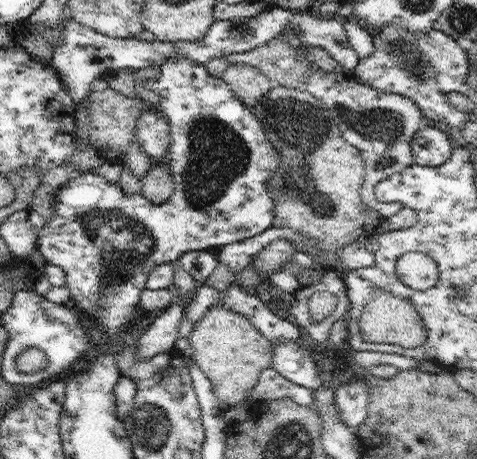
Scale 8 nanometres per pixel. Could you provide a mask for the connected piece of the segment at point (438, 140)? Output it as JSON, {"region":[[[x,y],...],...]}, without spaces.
{"region":[[[431,126],[418,129],[410,140],[414,163],[437,167],[450,157],[454,147],[448,131],[444,127]]]}

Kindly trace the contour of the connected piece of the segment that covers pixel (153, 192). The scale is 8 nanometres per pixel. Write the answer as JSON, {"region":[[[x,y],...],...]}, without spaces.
{"region":[[[169,168],[150,169],[142,178],[141,194],[152,204],[164,204],[175,191],[175,179]]]}

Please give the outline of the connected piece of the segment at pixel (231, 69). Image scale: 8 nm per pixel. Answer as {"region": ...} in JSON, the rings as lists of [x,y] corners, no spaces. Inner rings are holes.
{"region":[[[244,63],[229,65],[221,77],[249,108],[256,105],[273,86],[272,80],[260,69]]]}

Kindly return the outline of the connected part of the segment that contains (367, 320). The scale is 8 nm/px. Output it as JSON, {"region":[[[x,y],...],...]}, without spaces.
{"region":[[[387,285],[375,288],[374,292],[371,292],[369,301],[365,302],[362,308],[358,330],[360,330],[362,340],[367,343],[418,348],[428,340],[428,330],[424,328],[423,321],[420,320],[420,313],[416,312],[416,306],[412,305],[412,301],[408,301],[408,298],[400,298],[397,294],[392,293]]]}

